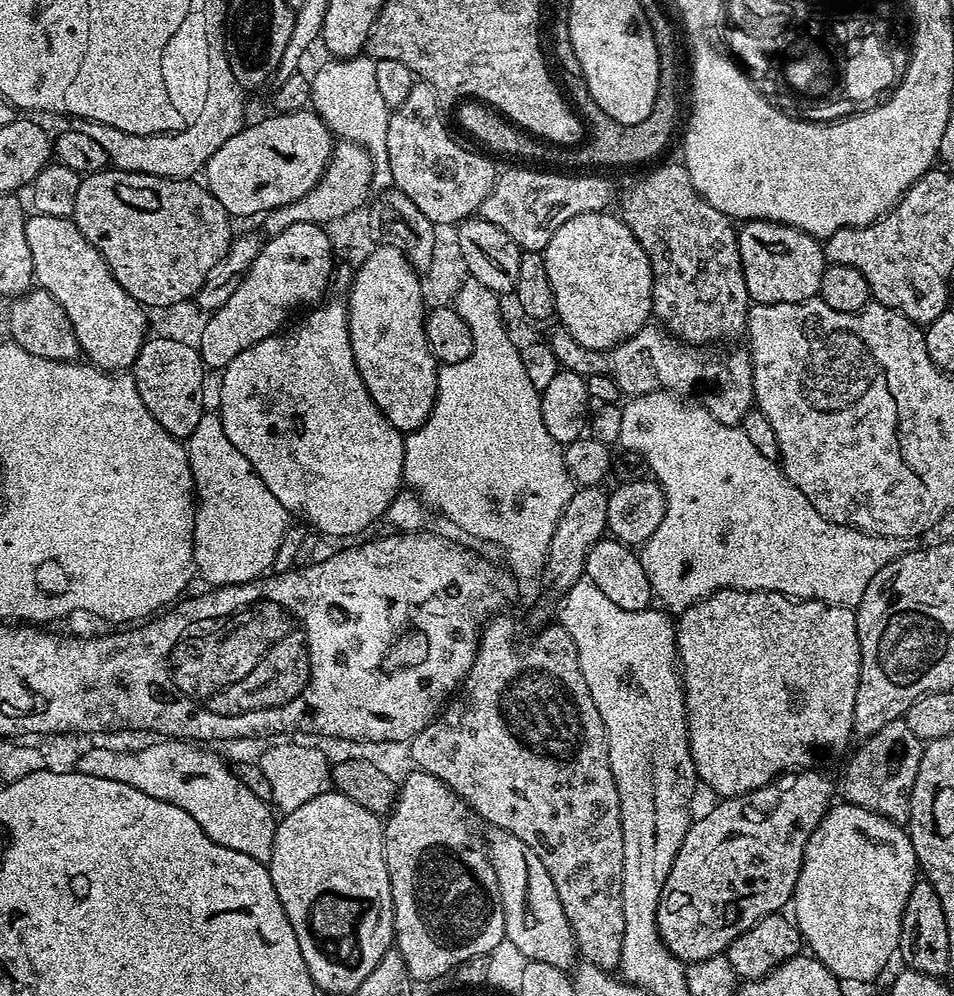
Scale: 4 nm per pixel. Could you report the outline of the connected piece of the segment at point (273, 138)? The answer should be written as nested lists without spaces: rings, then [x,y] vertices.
[[[311,110],[302,112],[276,112],[257,124],[249,123],[234,138],[226,138],[214,154],[204,164],[202,173],[203,183],[208,192],[222,202],[228,215],[233,218],[239,216],[256,216],[273,212],[276,208],[286,206],[290,202],[298,202],[322,178],[326,166],[332,161],[334,134],[326,126],[326,122],[318,113]]]

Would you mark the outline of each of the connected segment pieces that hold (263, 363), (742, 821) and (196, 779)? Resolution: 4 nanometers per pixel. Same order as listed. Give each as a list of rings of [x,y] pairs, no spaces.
[[[325,299],[319,306],[313,307],[307,313],[308,317],[293,330],[289,336],[277,334],[250,346],[250,350],[242,350],[234,362],[230,362],[222,369],[224,376],[220,380],[220,408],[218,415],[222,422],[222,430],[226,430],[226,438],[242,450],[246,462],[254,466],[256,473],[266,482],[266,490],[282,502],[282,506],[293,517],[301,516],[317,533],[326,535],[348,535],[359,537],[376,519],[383,517],[385,512],[395,501],[396,495],[401,491],[404,479],[404,436],[392,425],[378,410],[374,398],[366,390],[362,378],[358,374],[358,366],[354,362],[354,350],[350,346],[350,330],[348,329],[348,310],[343,299]]]
[[[804,770],[797,776],[800,777],[789,788],[784,788],[781,792],[778,786],[779,783],[773,782],[767,784],[764,788],[747,792],[741,796],[730,796],[721,799],[719,802],[716,802],[720,804],[714,805],[705,816],[700,816],[697,820],[695,817],[689,823],[688,833],[682,838],[682,846],[670,866],[668,876],[664,879],[662,894],[658,902],[658,910],[656,911],[660,941],[668,947],[670,954],[676,956],[685,965],[697,964],[706,958],[714,958],[715,956],[727,953],[729,946],[739,936],[746,934],[746,930],[750,930],[758,922],[762,922],[762,918],[777,915],[781,910],[789,907],[792,895],[796,889],[796,883],[798,882],[798,874],[802,870],[802,860],[806,854],[806,842],[810,842],[810,836],[814,834],[814,830],[822,822],[822,818],[827,814],[834,800],[831,782],[826,777],[819,776],[816,770]]]
[[[160,738],[155,742],[157,744],[144,744],[135,751],[100,750],[98,775],[114,782],[126,782],[126,786],[150,794],[150,798],[178,806],[178,810],[185,812],[204,835],[214,838],[218,846],[230,846],[230,850],[250,854],[250,858],[268,865],[278,823],[277,817],[272,817],[273,809],[251,790],[246,790],[240,777],[235,775],[230,764],[228,768],[218,753],[207,752],[204,749],[207,747],[187,740]]]

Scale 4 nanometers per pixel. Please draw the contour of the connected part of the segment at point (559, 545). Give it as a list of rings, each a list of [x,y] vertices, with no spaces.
[[[577,487],[576,493],[566,502],[566,510],[558,518],[558,526],[554,526],[554,538],[550,538],[548,559],[544,562],[543,579],[548,579],[550,587],[556,594],[571,590],[576,581],[584,576],[586,554],[605,535],[608,526],[608,492],[603,487]]]

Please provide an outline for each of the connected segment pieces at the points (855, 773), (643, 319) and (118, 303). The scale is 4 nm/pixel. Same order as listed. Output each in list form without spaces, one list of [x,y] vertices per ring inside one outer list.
[[[904,719],[886,722],[882,730],[878,730],[873,736],[868,737],[859,745],[856,753],[851,753],[852,761],[844,768],[844,796],[843,799],[854,806],[862,806],[879,816],[885,816],[888,820],[897,822],[907,821],[910,810],[910,792],[914,790],[914,778],[918,778],[918,762],[922,762],[924,744],[910,730],[910,726]]]
[[[608,210],[587,212],[570,218],[570,222],[562,222],[562,226],[554,230],[554,238],[550,238],[543,254],[556,299],[556,316],[564,323],[561,324],[563,331],[570,333],[574,342],[582,342],[582,346],[590,350],[606,350],[638,334],[638,330],[649,323],[652,316],[650,258],[619,215]]]
[[[29,215],[24,221],[26,226],[26,243],[30,246],[32,259],[32,275],[39,287],[45,288],[66,310],[66,318],[70,318],[70,326],[74,326],[74,334],[78,338],[78,346],[83,359],[93,368],[103,368],[106,372],[118,372],[131,369],[136,363],[140,347],[143,346],[148,332],[148,320],[144,305],[139,304],[110,274],[102,254],[86,242],[86,238],[78,230],[76,221],[71,218],[50,218],[49,216]]]

